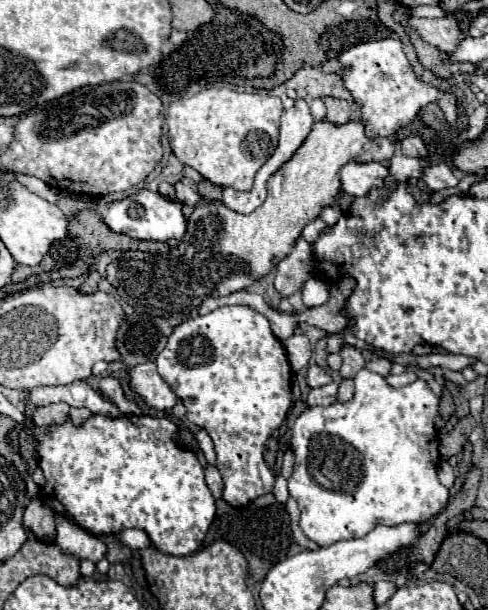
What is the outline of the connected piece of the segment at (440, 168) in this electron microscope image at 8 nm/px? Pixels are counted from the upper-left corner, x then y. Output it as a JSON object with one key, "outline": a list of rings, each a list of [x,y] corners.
{"outline":[[[443,161],[437,163],[437,165],[423,167],[423,181],[431,191],[439,191],[439,189],[445,189],[445,187],[457,185],[457,177],[449,169],[449,165],[443,163]]]}

